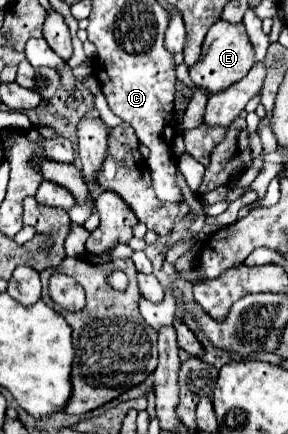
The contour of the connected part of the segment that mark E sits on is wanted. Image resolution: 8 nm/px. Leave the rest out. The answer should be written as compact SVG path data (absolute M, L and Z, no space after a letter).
M218 20L204 38L202 58L194 66L190 66L190 80L194 86L206 90L208 94L216 94L224 92L224 88L230 88L234 82L240 82L252 66L254 50L244 24L228 24L226 20Z

